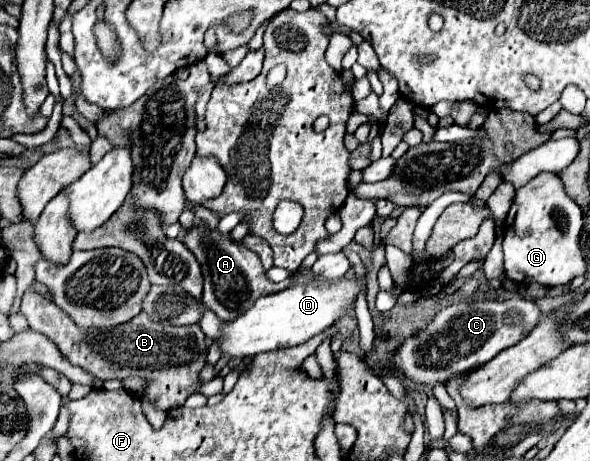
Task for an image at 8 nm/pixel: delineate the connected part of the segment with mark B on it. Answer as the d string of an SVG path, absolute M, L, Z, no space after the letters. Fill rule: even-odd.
M27 290L23 294L21 312L25 314L31 330L37 330L45 336L49 336L63 356L73 362L75 366L81 366L83 370L91 372L99 380L111 380L111 378L127 378L127 376L143 376L149 380L149 386L145 388L143 396L149 398L155 406L163 410L177 408L185 404L187 396L193 392L201 392L205 396L213 396L221 392L223 380L215 378L211 382L201 384L199 372L193 368L205 366L207 356L207 340L201 332L199 324L193 326L163 326L161 322L153 322L147 318L147 314L137 314L131 322L121 324L113 330L101 332L101 330L81 330L75 326L75 322L53 302L45 300L41 294Z

